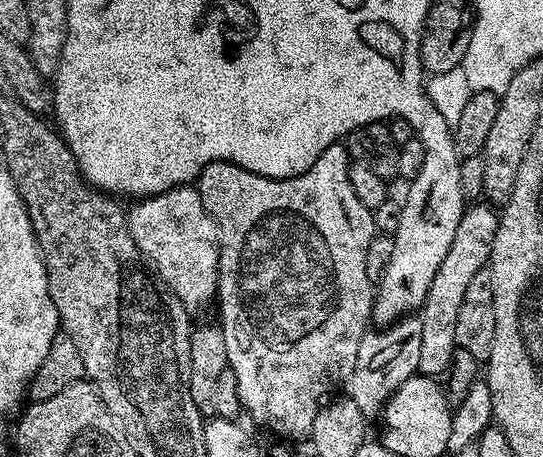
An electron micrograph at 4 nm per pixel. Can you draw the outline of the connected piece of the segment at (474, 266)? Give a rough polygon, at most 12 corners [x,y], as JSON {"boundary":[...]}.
{"boundary":[[463,210],[420,308],[418,369],[445,376],[472,277],[490,262],[500,215]]}

